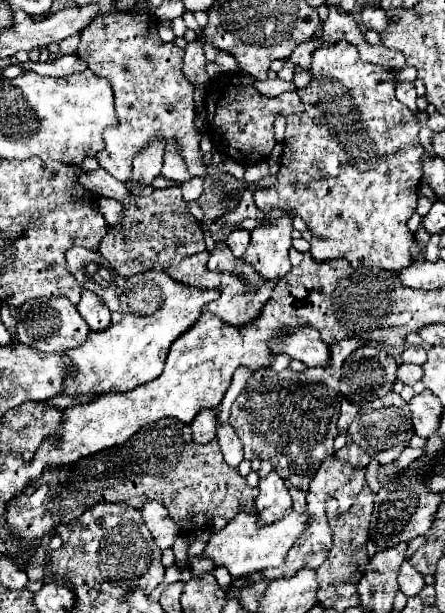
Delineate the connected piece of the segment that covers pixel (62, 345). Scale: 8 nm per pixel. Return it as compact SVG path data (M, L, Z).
M34 298L26 304L20 306L18 310L18 322L16 322L16 340L38 350L44 354L54 354L54 352L64 352L68 348L80 346L90 328L78 314L76 306L68 302L68 298Z

